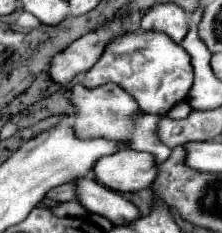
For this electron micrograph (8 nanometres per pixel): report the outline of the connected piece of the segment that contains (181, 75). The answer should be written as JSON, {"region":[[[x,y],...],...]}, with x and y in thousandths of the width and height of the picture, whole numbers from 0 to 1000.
{"region":[[[590,137],[527,155],[500,189],[482,189],[464,240],[437,275],[365,326],[365,361],[392,378],[437,378],[455,361],[509,352],[581,395],[635,481],[662,489],[734,489],[788,438],[842,421],[869,369],[869,292],[851,232],[788,189],[770,163],[716,137]]]}

